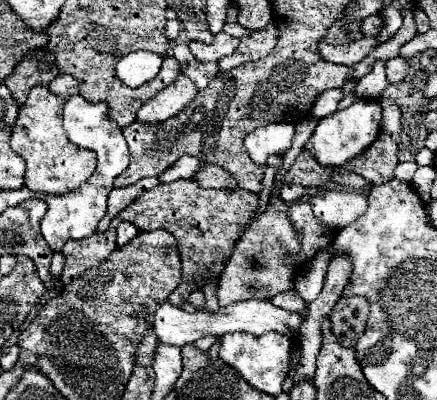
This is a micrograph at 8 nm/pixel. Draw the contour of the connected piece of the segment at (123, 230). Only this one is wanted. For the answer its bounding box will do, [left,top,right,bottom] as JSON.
[118,223,138,247]

